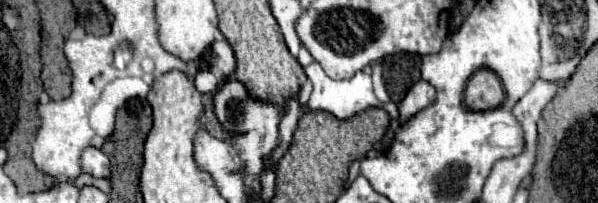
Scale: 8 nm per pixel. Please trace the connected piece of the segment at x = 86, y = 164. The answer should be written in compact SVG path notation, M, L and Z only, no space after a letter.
M88 146L82 152L82 170L92 176L98 176L98 178L108 178L110 176L110 160L102 150Z

